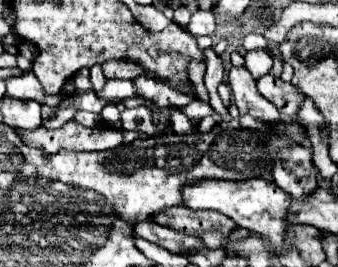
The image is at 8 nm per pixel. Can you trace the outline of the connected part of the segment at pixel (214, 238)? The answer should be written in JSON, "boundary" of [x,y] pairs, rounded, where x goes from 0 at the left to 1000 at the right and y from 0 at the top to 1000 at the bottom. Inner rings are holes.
{"boundary":[[[550,772],[491,779],[485,794],[467,794],[450,824],[473,846],[497,846],[527,869],[586,884],[604,899],[615,929],[657,929],[663,899],[698,854],[698,839],[651,794],[568,787]]]}

